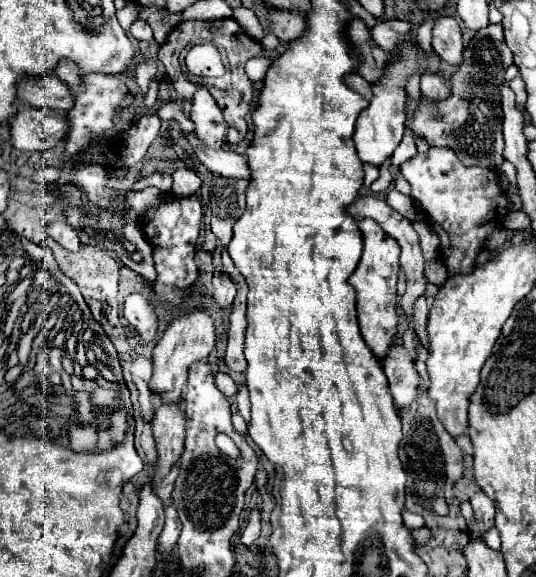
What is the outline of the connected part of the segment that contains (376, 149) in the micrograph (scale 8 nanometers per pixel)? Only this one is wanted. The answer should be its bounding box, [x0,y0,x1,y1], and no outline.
[355,43,419,167]

